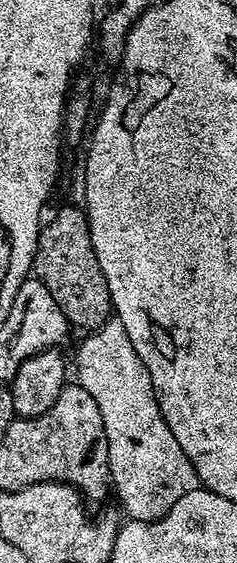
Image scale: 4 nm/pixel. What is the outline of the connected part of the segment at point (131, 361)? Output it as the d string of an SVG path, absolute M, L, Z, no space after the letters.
M114 315L102 327L91 330L88 337L76 349L75 380L98 403L98 415L102 415L102 427L106 431L108 444L108 475L114 497L120 500L124 508L124 517L133 521L157 521L162 519L182 499L182 495L190 495L190 491L201 488L198 475L182 447L178 447L178 439L170 431L166 419L162 415L160 405L156 401L156 389L150 383L150 375L138 359L130 339L126 335L126 327Z

